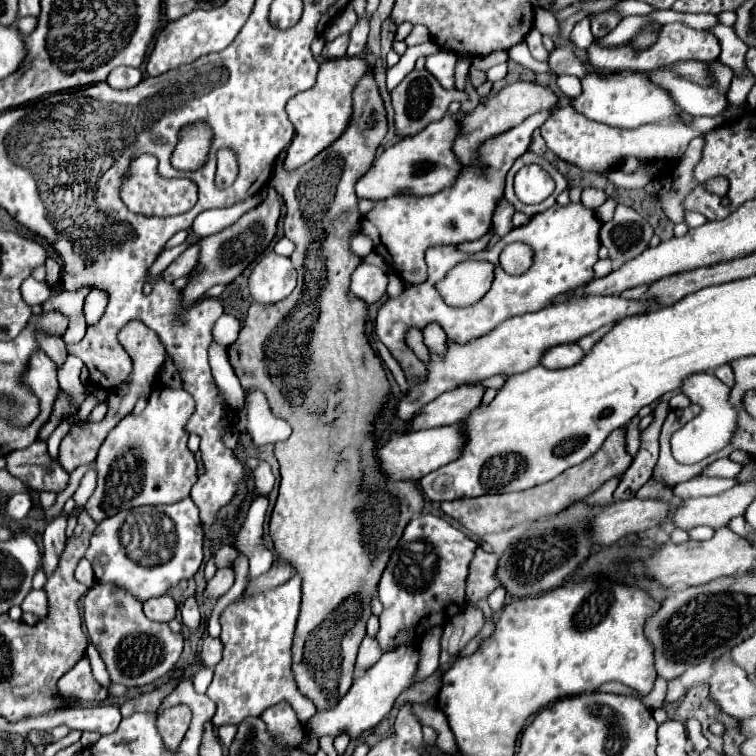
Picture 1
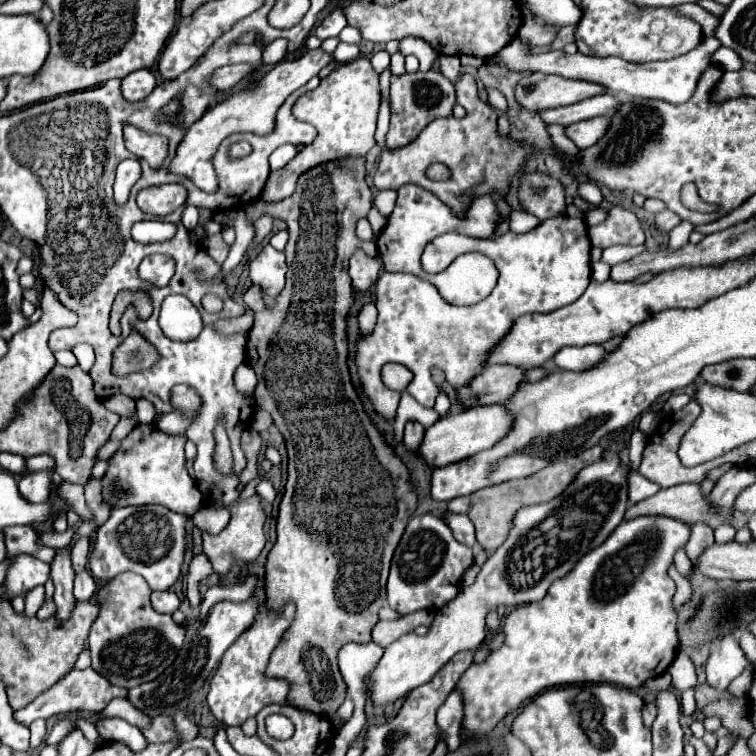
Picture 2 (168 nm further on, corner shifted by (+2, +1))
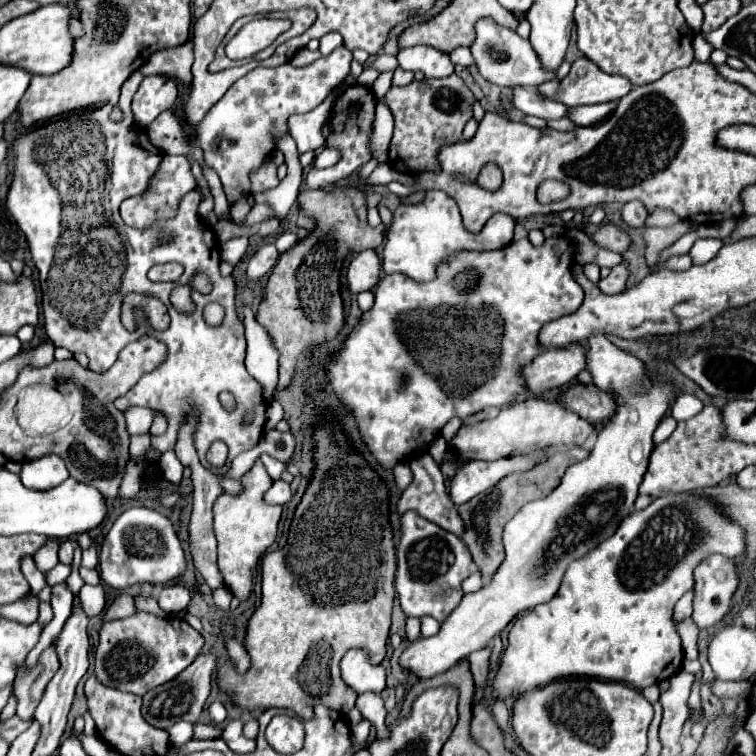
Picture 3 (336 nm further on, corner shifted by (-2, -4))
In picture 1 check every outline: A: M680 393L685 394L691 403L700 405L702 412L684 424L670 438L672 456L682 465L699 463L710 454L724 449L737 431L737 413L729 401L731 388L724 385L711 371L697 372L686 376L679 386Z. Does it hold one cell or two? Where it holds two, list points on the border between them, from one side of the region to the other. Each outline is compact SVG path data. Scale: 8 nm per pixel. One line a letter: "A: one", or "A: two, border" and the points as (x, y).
A: one

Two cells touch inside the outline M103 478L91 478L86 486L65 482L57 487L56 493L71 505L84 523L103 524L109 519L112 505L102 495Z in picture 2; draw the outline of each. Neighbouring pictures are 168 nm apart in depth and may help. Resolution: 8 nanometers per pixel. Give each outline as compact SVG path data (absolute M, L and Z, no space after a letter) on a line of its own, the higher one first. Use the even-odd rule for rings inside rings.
M91 478L91 481L85 486L85 502L93 514L93 522L95 524L103 524L109 519L112 505L107 503L102 495L103 478Z
M65 482L55 490L62 500L71 505L73 511L79 515L82 522L88 523L93 520L93 514L85 502L85 486Z

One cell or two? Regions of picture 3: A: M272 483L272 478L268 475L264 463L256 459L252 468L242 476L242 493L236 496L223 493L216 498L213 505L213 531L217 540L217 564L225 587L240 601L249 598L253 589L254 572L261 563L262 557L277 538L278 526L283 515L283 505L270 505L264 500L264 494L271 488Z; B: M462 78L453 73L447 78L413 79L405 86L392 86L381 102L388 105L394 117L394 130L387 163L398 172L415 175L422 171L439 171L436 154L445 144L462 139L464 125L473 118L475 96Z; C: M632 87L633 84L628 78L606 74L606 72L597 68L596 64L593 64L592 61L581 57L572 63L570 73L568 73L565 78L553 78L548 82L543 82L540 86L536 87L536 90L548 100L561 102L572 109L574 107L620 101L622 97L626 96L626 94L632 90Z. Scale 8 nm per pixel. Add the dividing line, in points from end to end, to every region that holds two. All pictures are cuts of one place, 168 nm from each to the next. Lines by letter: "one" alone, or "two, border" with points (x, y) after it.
A: one
B: one
C: one

